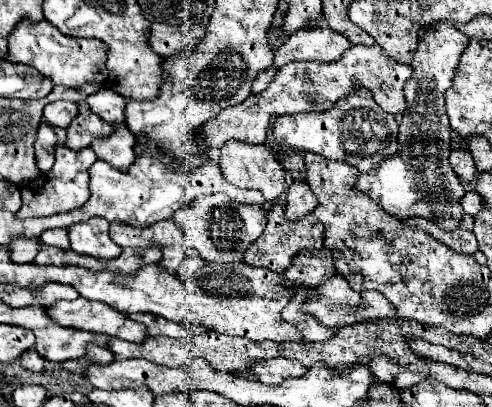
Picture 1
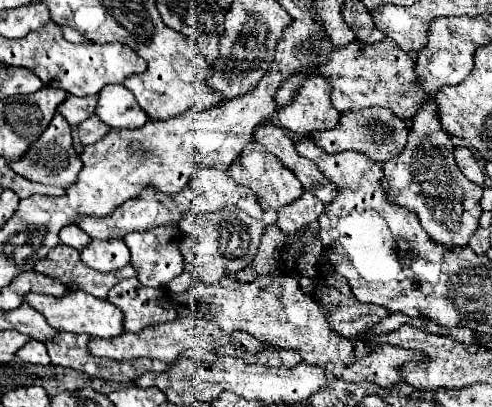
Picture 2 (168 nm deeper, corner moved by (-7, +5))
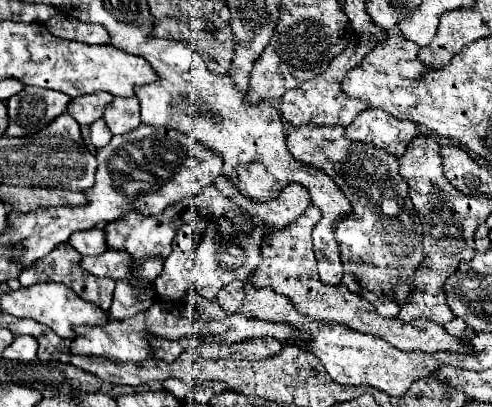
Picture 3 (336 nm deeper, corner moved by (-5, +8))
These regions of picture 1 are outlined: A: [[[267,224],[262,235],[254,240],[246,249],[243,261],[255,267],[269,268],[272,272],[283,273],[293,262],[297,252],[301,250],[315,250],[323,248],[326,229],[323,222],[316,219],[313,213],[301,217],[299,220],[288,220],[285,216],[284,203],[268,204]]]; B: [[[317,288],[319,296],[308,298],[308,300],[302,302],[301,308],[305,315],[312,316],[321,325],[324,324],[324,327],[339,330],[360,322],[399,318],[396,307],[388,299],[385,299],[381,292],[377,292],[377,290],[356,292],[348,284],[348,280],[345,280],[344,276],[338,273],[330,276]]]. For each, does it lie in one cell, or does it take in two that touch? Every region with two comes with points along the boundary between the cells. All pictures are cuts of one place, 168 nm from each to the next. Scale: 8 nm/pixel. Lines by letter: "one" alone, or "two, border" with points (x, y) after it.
A: one
B: one

